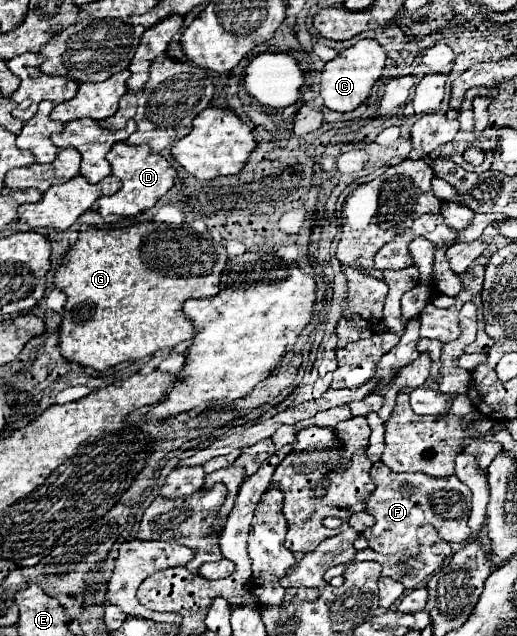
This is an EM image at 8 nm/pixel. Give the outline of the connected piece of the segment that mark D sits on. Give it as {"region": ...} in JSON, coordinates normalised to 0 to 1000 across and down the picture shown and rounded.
{"region":[[[224,225],[213,234],[213,259],[217,275],[224,275],[236,285],[236,297],[221,307],[205,307],[190,313],[190,332],[201,341],[205,351],[224,351],[228,341],[255,341],[267,335],[279,335],[298,325],[298,319],[337,294],[340,285],[340,266],[329,253],[321,253],[313,244],[294,241],[290,231],[255,231],[244,225]]]}

